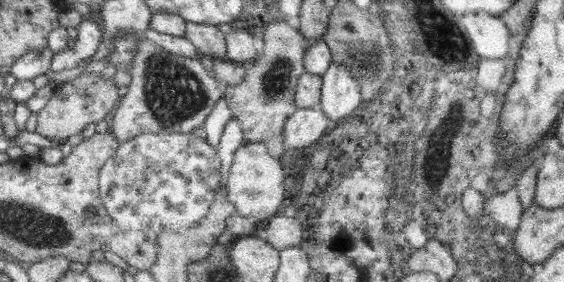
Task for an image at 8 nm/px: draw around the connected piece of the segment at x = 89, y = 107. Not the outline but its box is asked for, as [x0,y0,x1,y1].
[36,72,122,142]

